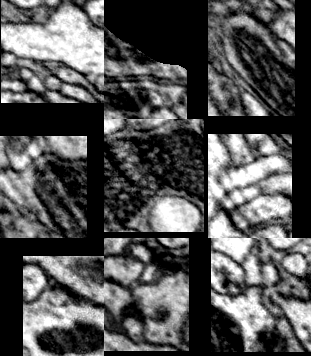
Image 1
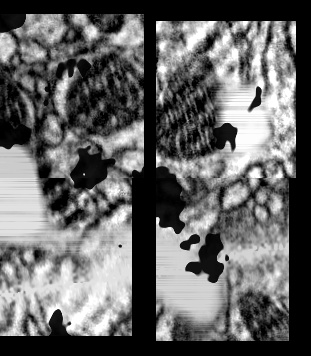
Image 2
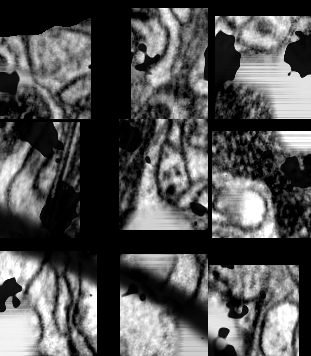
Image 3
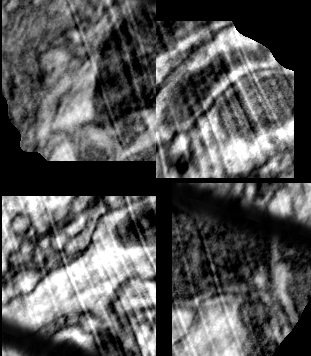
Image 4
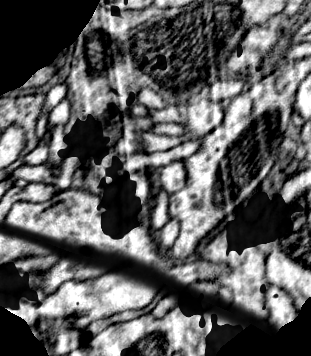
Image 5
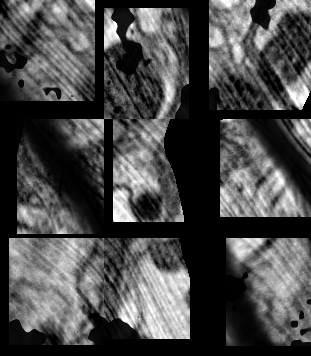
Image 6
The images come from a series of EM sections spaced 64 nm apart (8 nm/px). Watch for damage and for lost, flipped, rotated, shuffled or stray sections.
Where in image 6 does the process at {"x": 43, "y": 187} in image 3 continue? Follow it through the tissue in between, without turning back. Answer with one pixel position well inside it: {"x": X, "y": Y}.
{"x": 170, "y": 25}

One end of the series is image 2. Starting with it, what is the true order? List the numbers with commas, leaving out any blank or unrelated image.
2, 5, 6, 3, 1, 4

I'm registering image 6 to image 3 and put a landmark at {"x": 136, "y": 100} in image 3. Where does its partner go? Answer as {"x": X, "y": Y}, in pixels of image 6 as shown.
{"x": 49, "y": 194}

